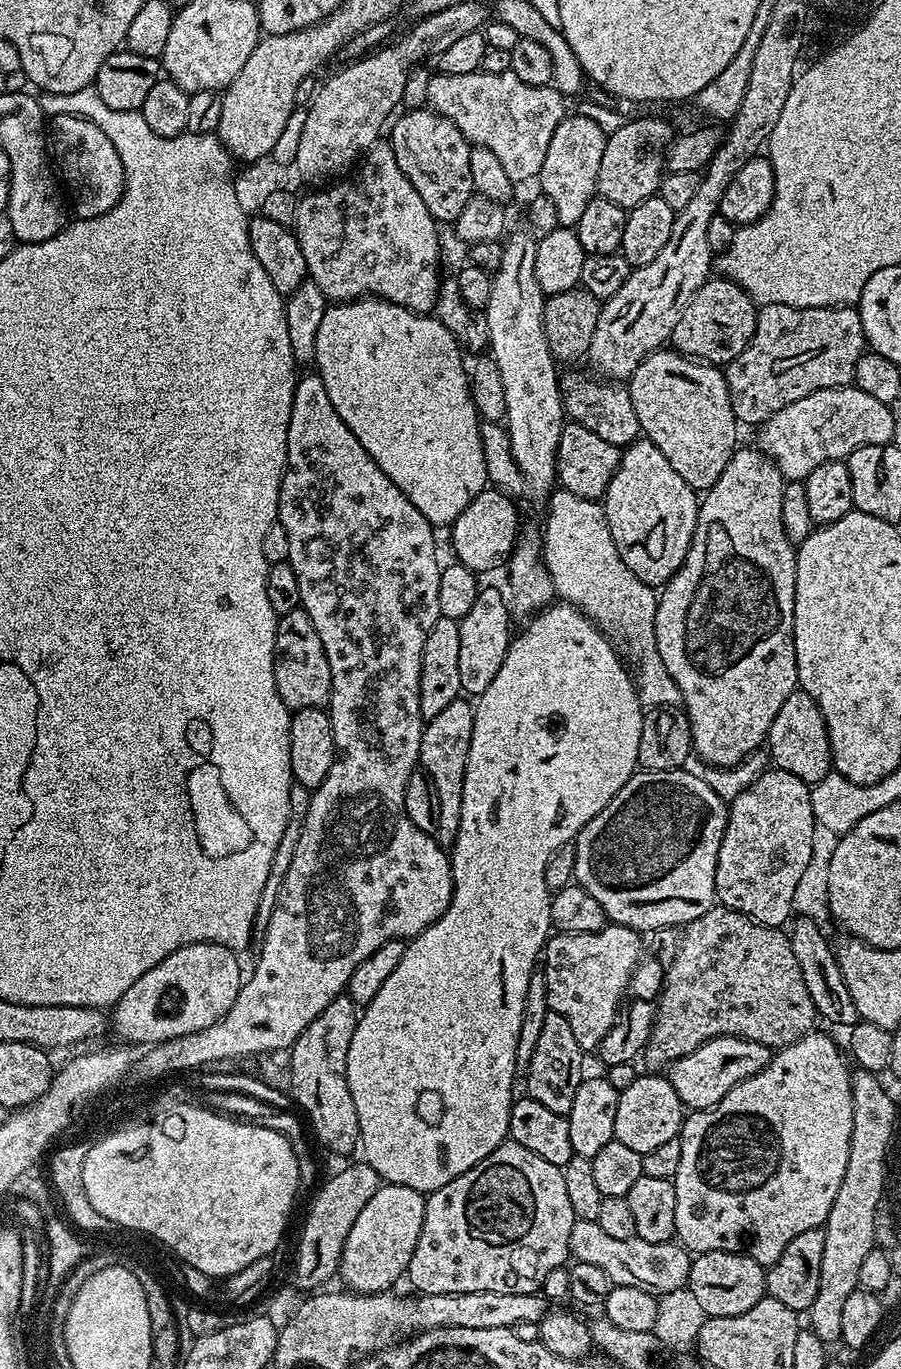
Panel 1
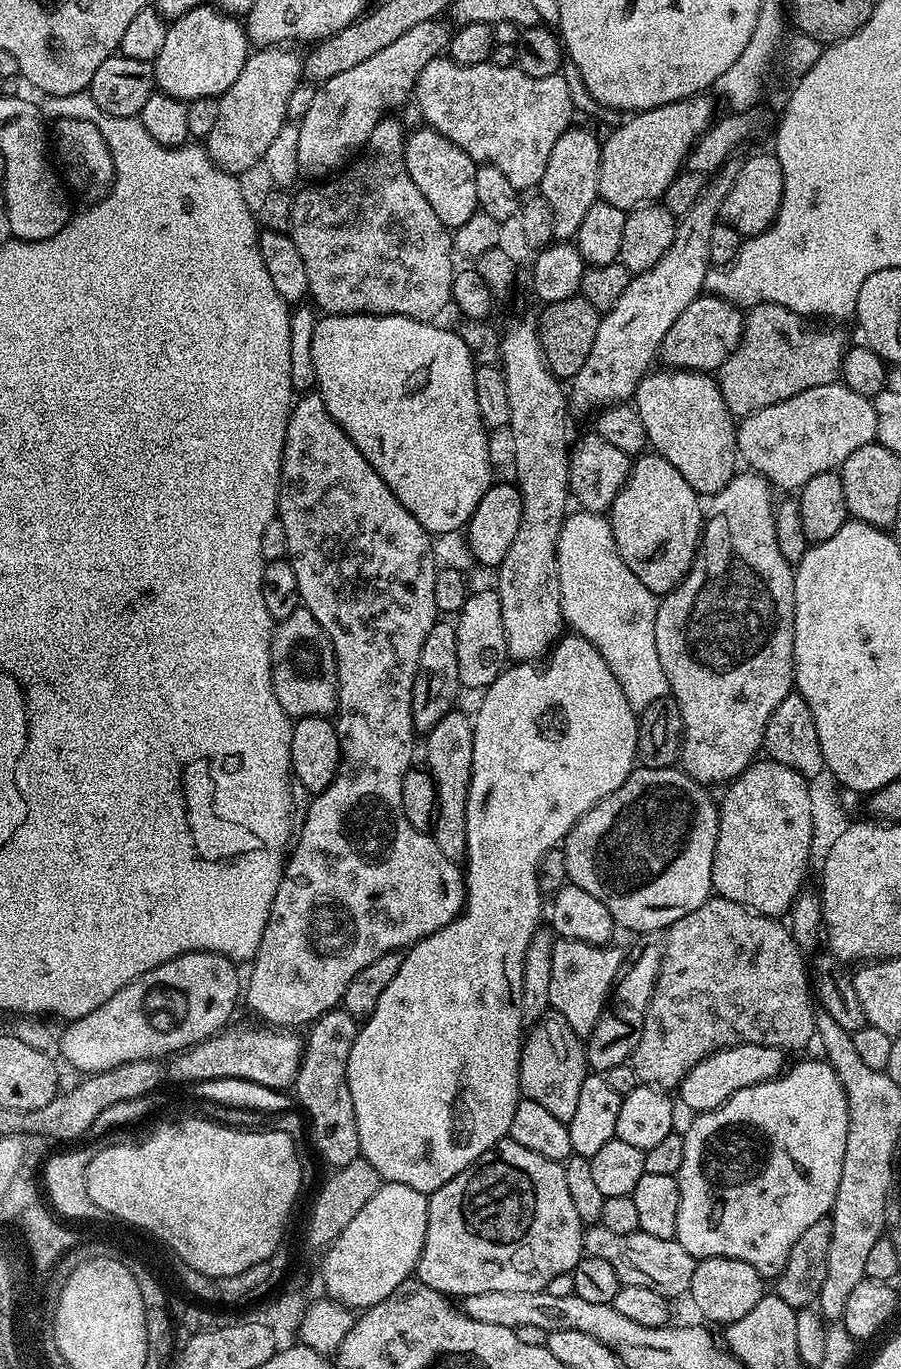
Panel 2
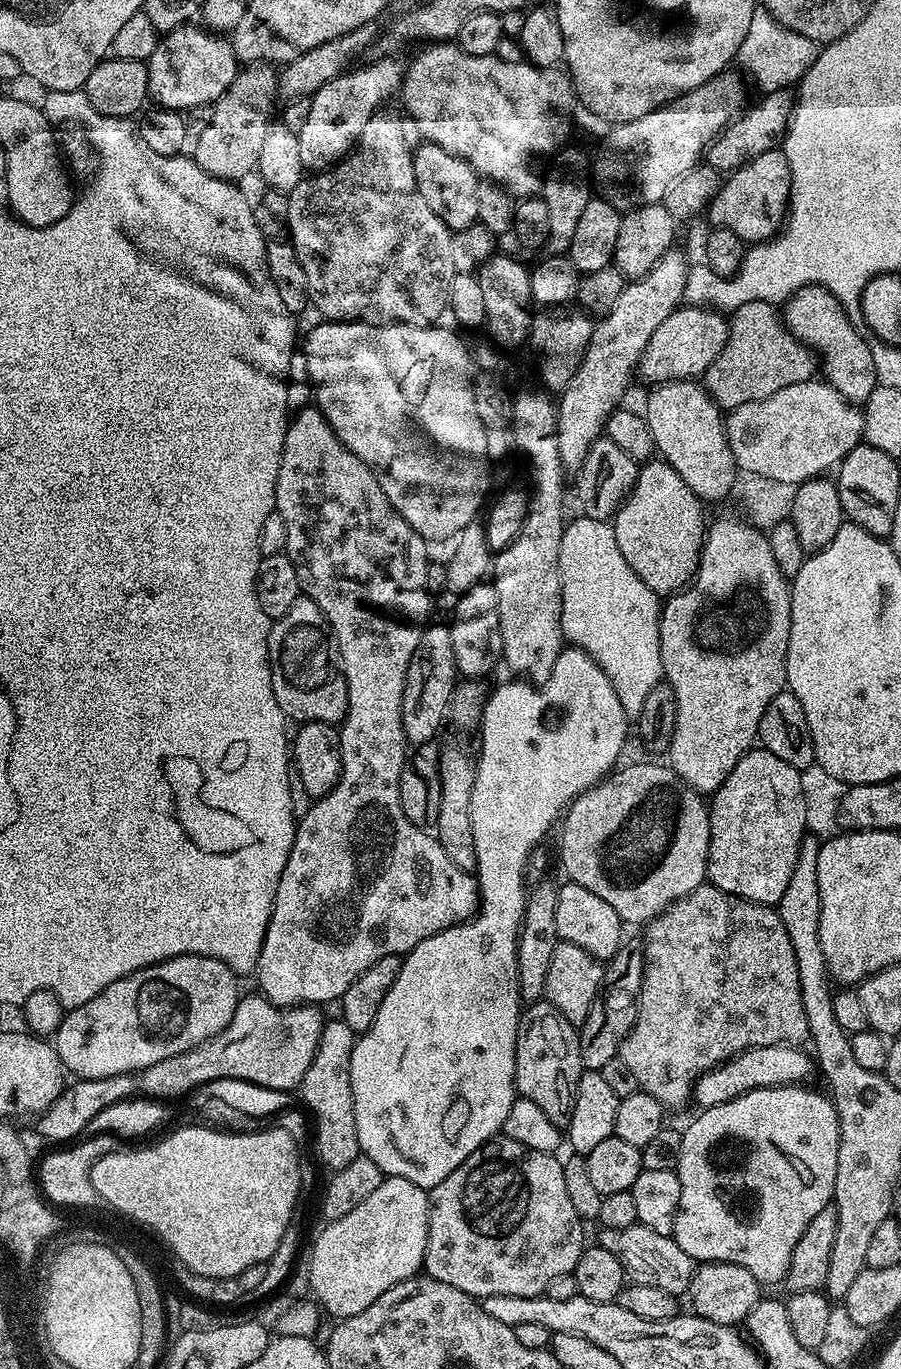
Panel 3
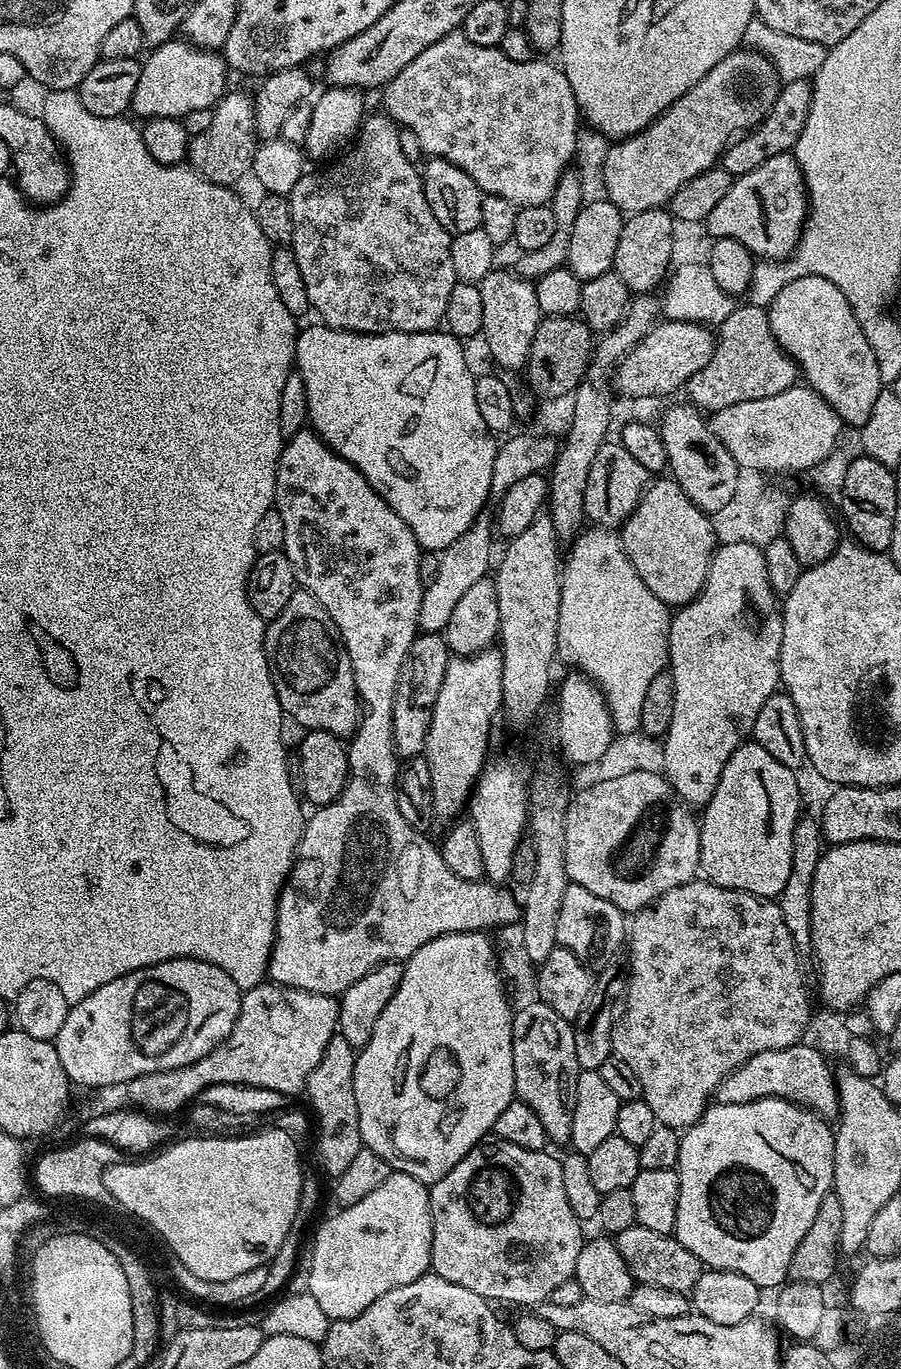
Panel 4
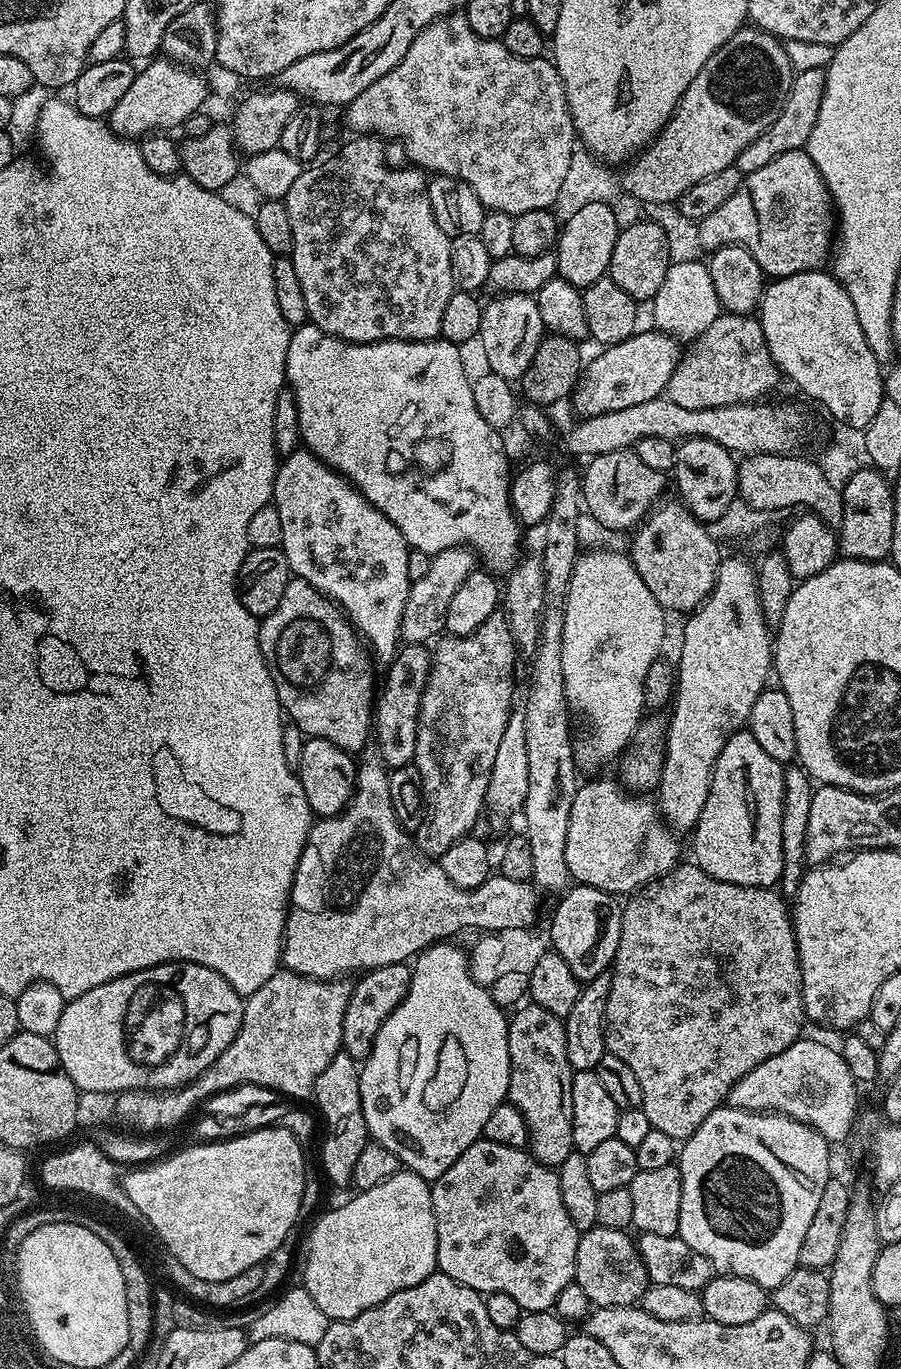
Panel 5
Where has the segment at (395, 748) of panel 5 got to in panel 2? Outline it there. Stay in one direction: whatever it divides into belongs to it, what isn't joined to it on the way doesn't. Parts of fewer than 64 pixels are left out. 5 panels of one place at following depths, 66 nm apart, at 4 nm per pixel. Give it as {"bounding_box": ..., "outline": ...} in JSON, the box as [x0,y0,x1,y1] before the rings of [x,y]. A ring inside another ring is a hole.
{"bounding_box":[412,619,461,734],"outline":[[[437,619],[436,624],[426,634],[426,642],[422,642],[422,654],[418,658],[418,666],[414,674],[414,690],[412,691],[412,726],[417,733],[427,734],[447,712],[457,707],[456,695],[461,695],[458,678],[458,642],[456,626],[451,619]]]}

